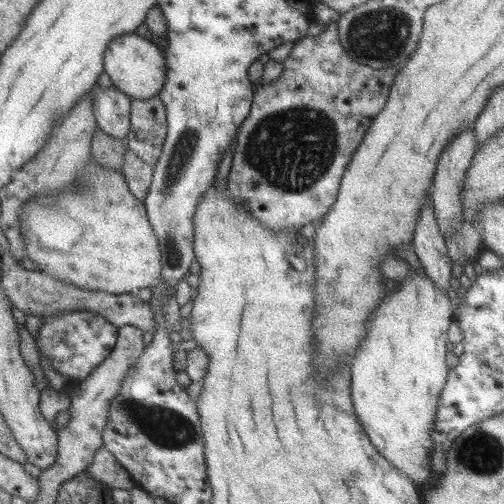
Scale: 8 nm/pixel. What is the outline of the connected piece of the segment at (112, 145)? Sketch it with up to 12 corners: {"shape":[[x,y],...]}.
{"shape":[[97,126],[91,156],[123,173],[126,144]]}

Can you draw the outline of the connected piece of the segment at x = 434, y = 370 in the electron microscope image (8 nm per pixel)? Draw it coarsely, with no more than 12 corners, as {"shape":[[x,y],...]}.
{"shape":[[411,267],[370,316],[352,400],[414,485],[447,385],[454,305]]}

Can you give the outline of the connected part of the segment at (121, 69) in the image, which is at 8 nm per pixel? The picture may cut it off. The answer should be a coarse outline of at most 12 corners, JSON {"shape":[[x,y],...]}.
{"shape":[[136,33],[112,39],[103,67],[131,99],[159,95],[168,67]]}

